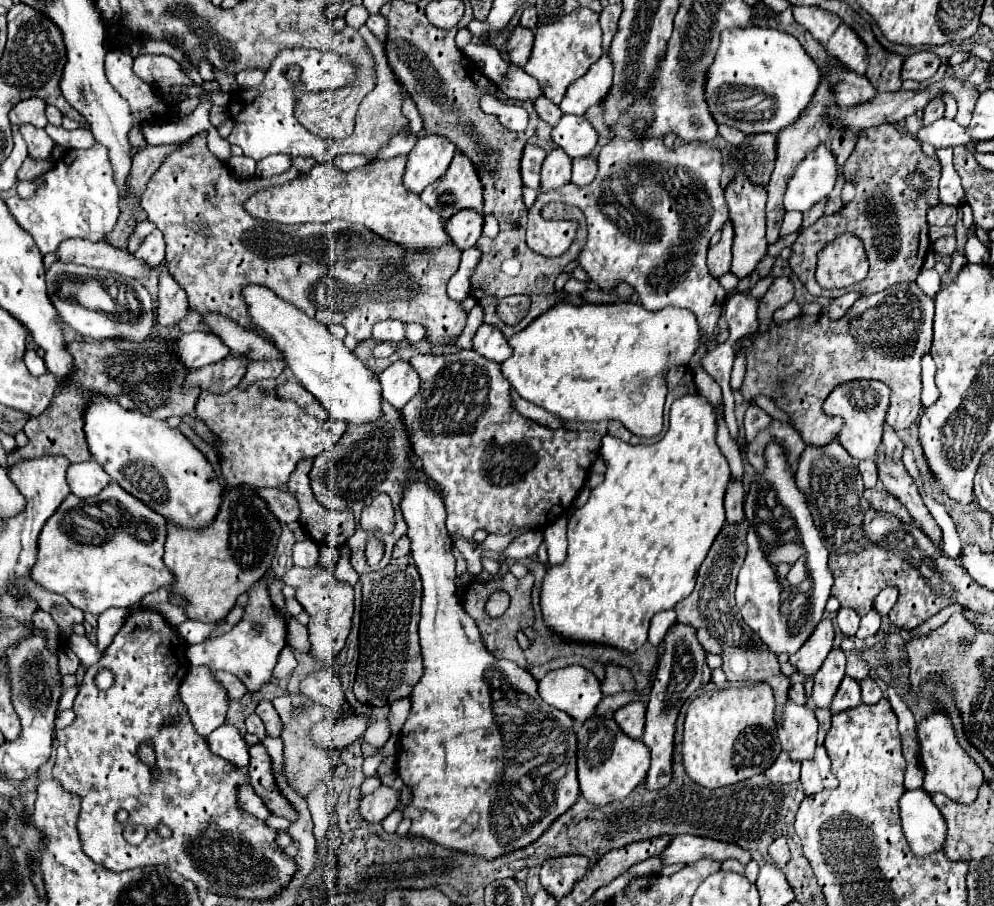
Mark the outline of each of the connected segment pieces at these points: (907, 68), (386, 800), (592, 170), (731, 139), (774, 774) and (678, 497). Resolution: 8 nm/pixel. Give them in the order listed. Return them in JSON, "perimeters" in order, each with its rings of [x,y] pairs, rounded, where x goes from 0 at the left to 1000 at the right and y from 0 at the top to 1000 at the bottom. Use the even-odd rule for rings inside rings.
{"perimeters":[[[[929,55],[929,57],[923,57],[914,64],[910,64],[906,84],[908,84],[908,88],[931,91],[943,79],[945,73],[947,73],[947,64],[937,55]]],[[[383,868],[375,876],[363,881],[361,894],[369,907],[383,907],[387,901],[391,901],[399,892],[399,885],[401,885],[401,874],[397,870]]],[[[587,172],[576,177],[576,196],[574,201],[578,201],[580,205],[591,205],[599,199],[601,194],[601,177],[597,172]]],[[[723,138],[722,147],[729,156],[738,161],[742,161],[751,151],[747,146],[731,138]]],[[[786,830],[782,834],[782,839],[770,850],[770,859],[778,865],[794,865],[794,863],[804,861],[804,850],[806,850],[806,843],[796,841],[794,834],[790,834],[790,830]]],[[[689,435],[689,437],[685,437],[685,439],[681,439],[677,444],[673,472],[671,472],[669,481],[661,490],[631,490],[625,483],[619,483],[619,481],[613,481],[613,479],[607,483],[605,503],[607,503],[609,514],[611,514],[609,530],[601,539],[595,541],[595,547],[593,547],[593,552],[591,552],[591,556],[587,561],[576,561],[570,579],[570,596],[572,596],[570,618],[564,625],[552,627],[552,631],[548,634],[548,640],[546,640],[544,671],[546,671],[548,689],[552,691],[554,698],[558,698],[558,700],[562,700],[566,704],[572,704],[572,706],[613,711],[613,713],[621,713],[627,720],[639,720],[651,706],[651,695],[653,695],[655,680],[659,675],[665,675],[665,673],[675,673],[683,662],[687,662],[689,658],[695,656],[695,651],[699,647],[701,629],[703,629],[705,620],[709,618],[717,596],[721,594],[721,589],[725,587],[725,583],[729,578],[727,550],[729,550],[729,541],[731,541],[731,534],[733,534],[735,519],[733,519],[731,506],[725,501],[725,494],[719,488],[721,459],[723,459],[721,448],[717,450],[717,446],[713,446],[713,442],[709,442],[709,437]]]]}

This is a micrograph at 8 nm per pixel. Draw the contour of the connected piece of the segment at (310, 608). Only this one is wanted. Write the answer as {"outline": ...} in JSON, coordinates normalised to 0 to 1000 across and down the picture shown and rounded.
{"outline":[[[323,625],[315,627],[299,627],[287,631],[285,636],[287,647],[297,649],[299,664],[307,671],[311,678],[311,706],[313,706],[313,722],[319,724],[325,733],[333,733],[337,724],[347,713],[347,704],[353,695],[353,680],[355,680],[355,647],[349,642],[343,642],[337,638],[333,629],[327,629]]]}

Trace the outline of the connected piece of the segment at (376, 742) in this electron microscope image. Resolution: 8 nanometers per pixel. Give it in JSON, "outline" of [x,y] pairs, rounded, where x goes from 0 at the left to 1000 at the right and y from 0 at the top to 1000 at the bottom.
{"outline":[[[385,792],[385,795],[379,795],[379,797],[367,808],[365,817],[371,819],[373,823],[381,826],[381,823],[385,823],[385,821],[391,817],[391,812],[393,812],[393,806],[391,806],[391,792]]]}

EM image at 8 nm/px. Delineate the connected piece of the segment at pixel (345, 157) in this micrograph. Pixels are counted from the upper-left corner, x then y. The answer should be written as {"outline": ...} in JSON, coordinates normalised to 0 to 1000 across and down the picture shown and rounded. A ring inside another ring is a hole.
{"outline":[[[343,170],[343,172],[337,174],[337,185],[355,188],[355,185],[361,185],[361,183],[365,183],[369,179],[371,179],[371,174],[363,172],[363,170]]]}

